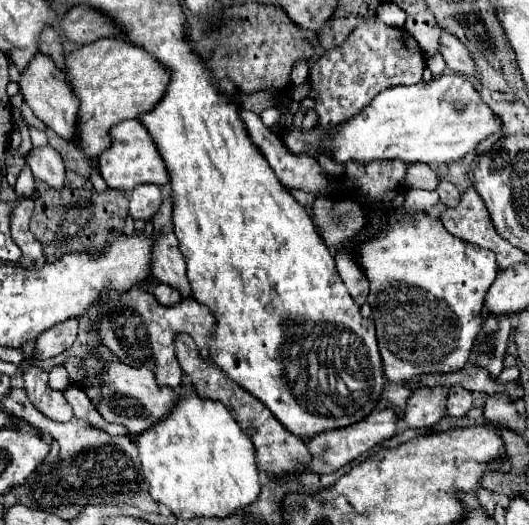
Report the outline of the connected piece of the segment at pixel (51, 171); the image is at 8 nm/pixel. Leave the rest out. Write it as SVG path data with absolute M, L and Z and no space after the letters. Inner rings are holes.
M51 145L33 147L27 153L27 165L31 167L35 179L45 181L53 189L61 189L63 187L65 165L61 161L61 155Z

